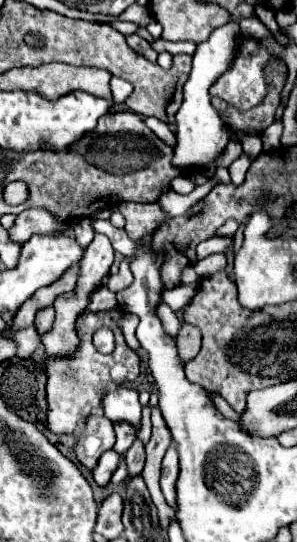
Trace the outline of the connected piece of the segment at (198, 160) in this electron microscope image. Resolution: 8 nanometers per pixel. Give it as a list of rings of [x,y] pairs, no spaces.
[[[226,23],[222,27],[216,27],[212,35],[198,45],[194,53],[192,73],[184,85],[184,103],[180,111],[176,113],[178,121],[178,133],[176,133],[176,147],[174,147],[174,159],[172,165],[178,169],[194,169],[204,167],[212,163],[226,147],[230,135],[224,127],[224,123],[218,117],[218,111],[210,103],[210,87],[216,83],[216,79],[222,75],[222,71],[228,69],[228,63],[232,63],[232,55],[236,55],[236,35],[240,35],[240,27],[236,23]]]

